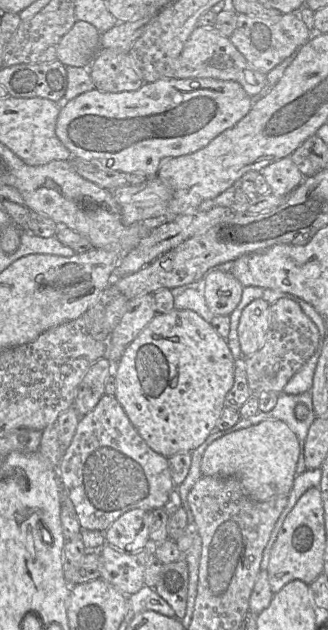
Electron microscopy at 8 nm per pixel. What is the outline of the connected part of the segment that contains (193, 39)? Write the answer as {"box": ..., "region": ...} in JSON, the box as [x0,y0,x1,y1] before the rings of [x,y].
{"box":[175,26,267,97],"region":[[[200,26],[193,30],[184,45],[178,60],[178,70],[175,73],[175,78],[213,78],[235,81],[251,97],[258,94],[267,81],[266,74],[261,73],[249,64],[228,37],[222,35],[215,27],[205,28]]]}

